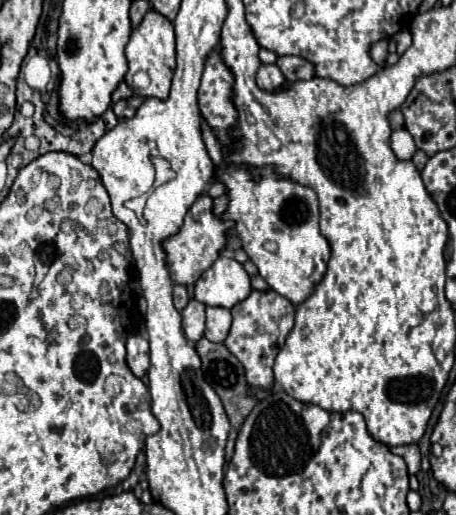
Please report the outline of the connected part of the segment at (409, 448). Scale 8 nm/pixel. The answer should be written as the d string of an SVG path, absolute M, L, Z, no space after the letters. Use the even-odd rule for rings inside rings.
M401 445L401 447L393 447L391 451L405 459L411 475L415 475L419 471L419 447L417 445Z

